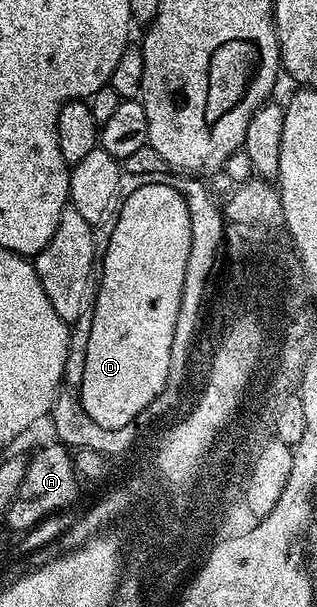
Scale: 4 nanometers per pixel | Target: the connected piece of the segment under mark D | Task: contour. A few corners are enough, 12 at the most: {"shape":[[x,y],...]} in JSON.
{"shape":[[119,202],[80,399],[126,428],[165,392],[190,211]]}

